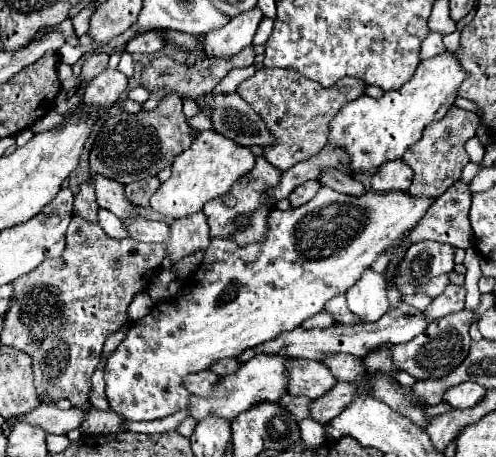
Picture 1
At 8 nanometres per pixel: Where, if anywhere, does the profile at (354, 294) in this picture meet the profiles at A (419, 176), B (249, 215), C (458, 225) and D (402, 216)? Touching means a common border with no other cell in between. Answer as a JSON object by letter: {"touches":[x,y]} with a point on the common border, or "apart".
{"A":"apart","B":"apart","C":{"touches":[385,291]},"D":{"touches":[358,279]}}

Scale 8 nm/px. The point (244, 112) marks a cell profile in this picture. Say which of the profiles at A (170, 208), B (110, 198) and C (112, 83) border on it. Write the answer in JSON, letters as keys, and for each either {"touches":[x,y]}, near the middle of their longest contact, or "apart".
{"A":{"touches":[230,138]},"B":"apart","C":"apart"}

